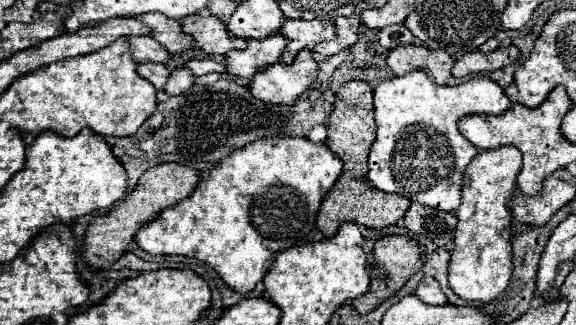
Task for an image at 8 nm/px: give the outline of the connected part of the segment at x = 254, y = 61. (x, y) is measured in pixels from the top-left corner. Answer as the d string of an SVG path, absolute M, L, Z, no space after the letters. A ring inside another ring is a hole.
M276 33L274 37L270 35L266 39L248 39L246 49L226 53L224 65L230 75L240 75L240 77L250 79L258 71L274 63L280 63L286 43L288 43L286 37L280 33Z

